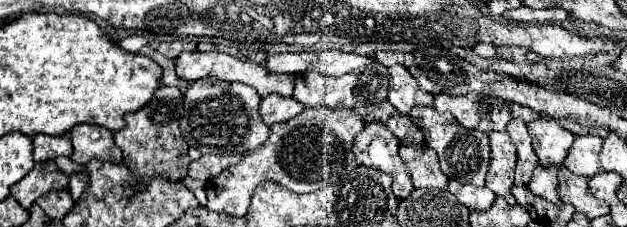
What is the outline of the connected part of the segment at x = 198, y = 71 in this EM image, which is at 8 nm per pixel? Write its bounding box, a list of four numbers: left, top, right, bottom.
[175,51,295,97]

